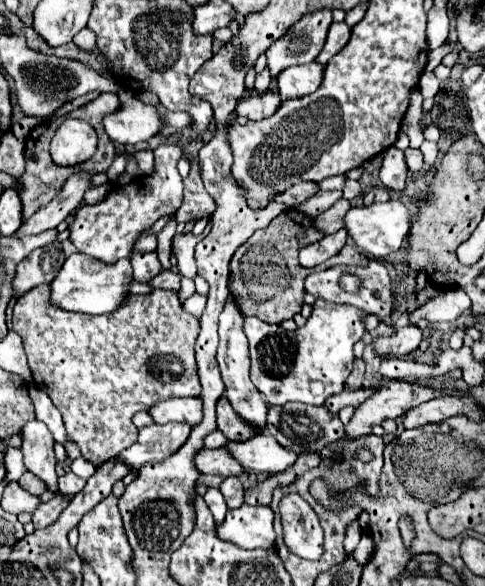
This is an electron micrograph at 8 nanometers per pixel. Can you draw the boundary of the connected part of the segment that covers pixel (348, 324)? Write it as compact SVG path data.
M316 300L306 326L288 332L282 326L266 324L254 316L246 318L244 332L250 342L252 382L266 396L268 406L298 400L322 406L332 394L344 390L346 378L354 366L354 344L364 336L364 318L368 314L348 306Z

